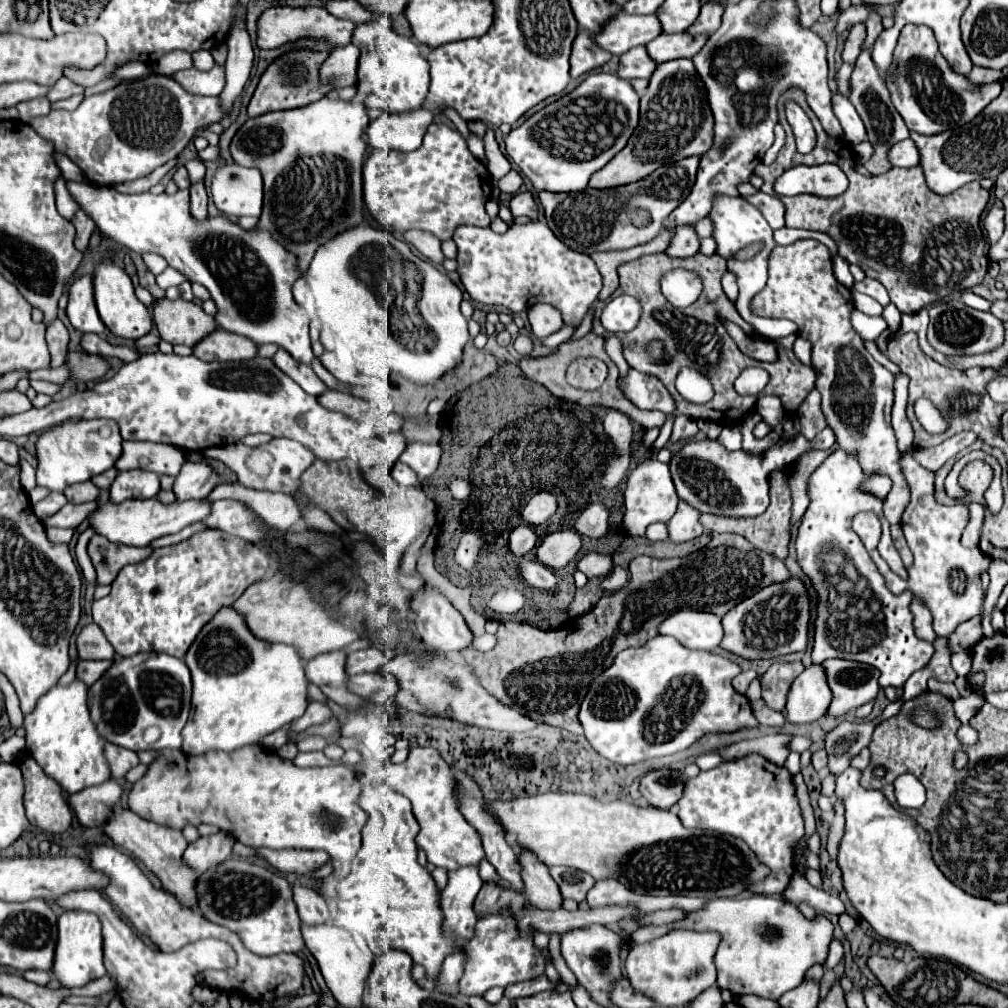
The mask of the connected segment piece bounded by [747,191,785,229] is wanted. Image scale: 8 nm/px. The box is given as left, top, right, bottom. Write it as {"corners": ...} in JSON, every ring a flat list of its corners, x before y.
{"corners":[[757,193,753,197,747,197,749,203,753,203,755,207,759,207,759,211,763,213,763,217,767,219,767,223,771,225,771,229,781,229,785,227,785,211,783,211,783,203,777,197,765,195,765,193]]}

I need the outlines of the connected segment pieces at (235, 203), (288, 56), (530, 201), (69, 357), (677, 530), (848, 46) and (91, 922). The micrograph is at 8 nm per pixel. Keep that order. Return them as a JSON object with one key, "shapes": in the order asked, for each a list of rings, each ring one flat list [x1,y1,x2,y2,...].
{"shapes":[[[227,163,213,175,211,193,217,209,227,217,261,215,263,181,259,169]],[[291,51,279,57,277,61,273,61,263,73,253,93,253,99,247,107,249,117,259,117,261,113,279,111,279,109,297,109,325,97,329,89,319,83,319,67,325,57,327,53,317,53,317,51]],[[529,191,517,193,517,195,511,199,509,207,511,207,511,213,513,213,515,217,525,215,525,217,529,217,531,221,537,221,537,215,539,215,537,203,535,203,535,199,533,199,533,195,531,195]],[[67,351,65,365,69,367,71,377,77,381,93,381,107,373,109,363,99,355,89,355,83,351]],[[679,501,675,515,667,521,669,541,685,543,685,541,697,539,703,533,703,525,701,525,699,517,701,517,701,511,697,511,695,507,691,507,685,501]],[[857,23,851,27,847,39,845,39,845,49,843,49,843,61,855,65,855,59,861,53,861,43,865,39,865,25]],[[71,909,59,917,57,929,59,929,59,933,57,933,57,943,55,943,51,975,61,983,61,987,65,987,65,989,83,987,89,981,103,977,105,965,103,965,103,937,101,937,99,919,87,911,83,913,83,911]]]}

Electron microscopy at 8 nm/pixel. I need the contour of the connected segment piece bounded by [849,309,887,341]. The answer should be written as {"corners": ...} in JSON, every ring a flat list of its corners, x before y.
{"corners":[[853,309,851,315,849,315,849,319,851,319,851,327,853,327,863,339,875,341,875,339,879,337,879,333,887,329,887,323,885,323,881,317,869,317,869,315,861,313,859,309]]}

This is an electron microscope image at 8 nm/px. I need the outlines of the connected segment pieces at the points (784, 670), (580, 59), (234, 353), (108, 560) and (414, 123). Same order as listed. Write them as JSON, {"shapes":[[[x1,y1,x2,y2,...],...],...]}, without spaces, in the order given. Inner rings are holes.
{"shapes":[[[777,661,773,663,761,677,761,697,765,701,767,707,775,709,775,711,783,711,785,707,785,699,789,693,789,687,793,683,793,679,803,671,801,661,795,663,785,663,785,661]],[[579,31,579,35,575,37,573,43,573,51,571,51,571,77,577,79,579,75,601,67,603,63,607,63,611,59,611,53,599,49,591,35,585,31]],[[215,329,193,347,193,355,203,361,243,361,253,359,257,347,245,337,227,333,225,329]],[[93,535,87,547,87,553,97,571,97,585,111,585,125,565,143,561,145,555,149,555,151,551,151,547,129,547,111,543,99,535]],[[415,109,403,113,383,113,367,127,367,143,375,149,415,151,433,121,433,111]]]}

